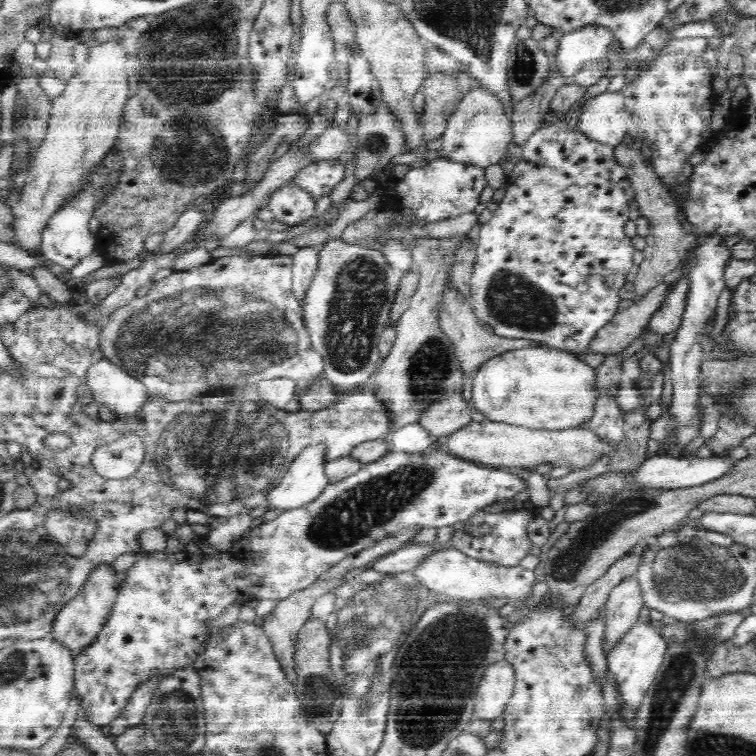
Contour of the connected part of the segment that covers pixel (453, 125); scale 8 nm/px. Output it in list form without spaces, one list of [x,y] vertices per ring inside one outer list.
[[[480,86],[478,90],[464,96],[456,110],[447,118],[447,127],[441,136],[441,149],[447,158],[466,165],[486,168],[500,163],[513,140],[511,119],[500,102]]]

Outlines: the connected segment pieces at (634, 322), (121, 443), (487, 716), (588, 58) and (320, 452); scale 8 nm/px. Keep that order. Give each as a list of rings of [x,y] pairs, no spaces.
[[[656,283],[640,298],[636,298],[633,305],[616,313],[616,316],[596,335],[588,353],[607,355],[626,350],[634,338],[649,330],[649,322],[666,289],[666,283]]]
[[[128,429],[126,434],[114,439],[111,444],[102,445],[92,458],[93,468],[105,478],[128,478],[138,470],[144,459],[144,444],[134,429]]]
[[[504,659],[490,663],[476,688],[474,718],[492,721],[502,715],[513,690],[513,666]]]
[[[598,23],[583,24],[562,34],[556,58],[561,72],[571,78],[586,62],[604,63],[604,56],[614,40],[616,37],[610,28]]]
[[[312,442],[304,446],[287,466],[280,484],[269,492],[269,509],[285,511],[316,498],[329,484],[326,463],[327,442]]]

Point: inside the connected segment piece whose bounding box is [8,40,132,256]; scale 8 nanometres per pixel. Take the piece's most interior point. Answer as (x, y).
(84, 123)

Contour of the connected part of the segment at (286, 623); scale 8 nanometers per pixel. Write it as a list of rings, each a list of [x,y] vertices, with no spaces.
[[[346,569],[339,575],[330,575],[329,577],[318,579],[307,589],[299,590],[293,595],[288,595],[288,598],[279,600],[276,606],[274,606],[274,609],[260,620],[261,626],[266,633],[268,633],[268,637],[270,637],[270,642],[273,644],[276,657],[281,660],[284,669],[288,671],[288,678],[292,679],[292,681],[295,680],[295,670],[293,669],[294,644],[302,625],[306,624],[306,621],[309,620],[309,608],[313,605],[314,599],[317,599],[324,594],[328,594],[328,592],[333,592],[337,587],[340,587],[341,584],[344,584],[344,582],[351,577],[351,573],[352,569]]]

